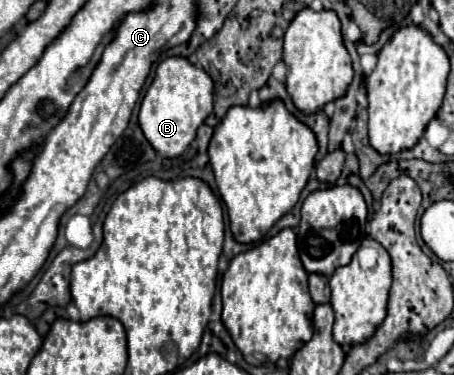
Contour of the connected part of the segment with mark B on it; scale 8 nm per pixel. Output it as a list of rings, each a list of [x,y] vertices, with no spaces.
[[[167,57],[157,65],[153,83],[149,85],[141,101],[139,125],[145,139],[153,145],[157,153],[161,153],[163,157],[177,157],[195,139],[197,127],[205,121],[205,117],[211,111],[213,111],[211,77],[201,67],[189,63],[185,57]]]

